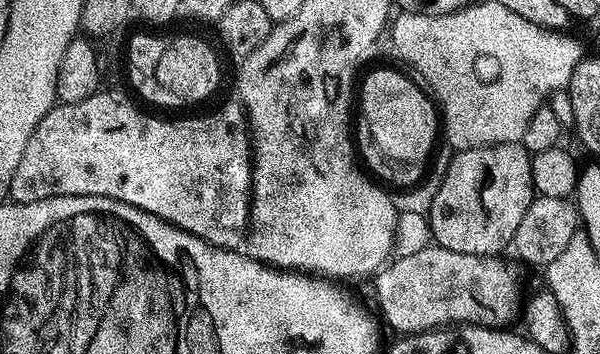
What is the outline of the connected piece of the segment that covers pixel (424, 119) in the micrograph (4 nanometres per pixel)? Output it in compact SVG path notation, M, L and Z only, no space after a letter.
M380 67L370 72L364 84L358 87L358 107L360 103L364 110L364 123L377 149L396 163L422 162L428 154L433 154L436 135L438 139L437 104L430 98L429 92L415 78L412 79L407 79L392 67Z

